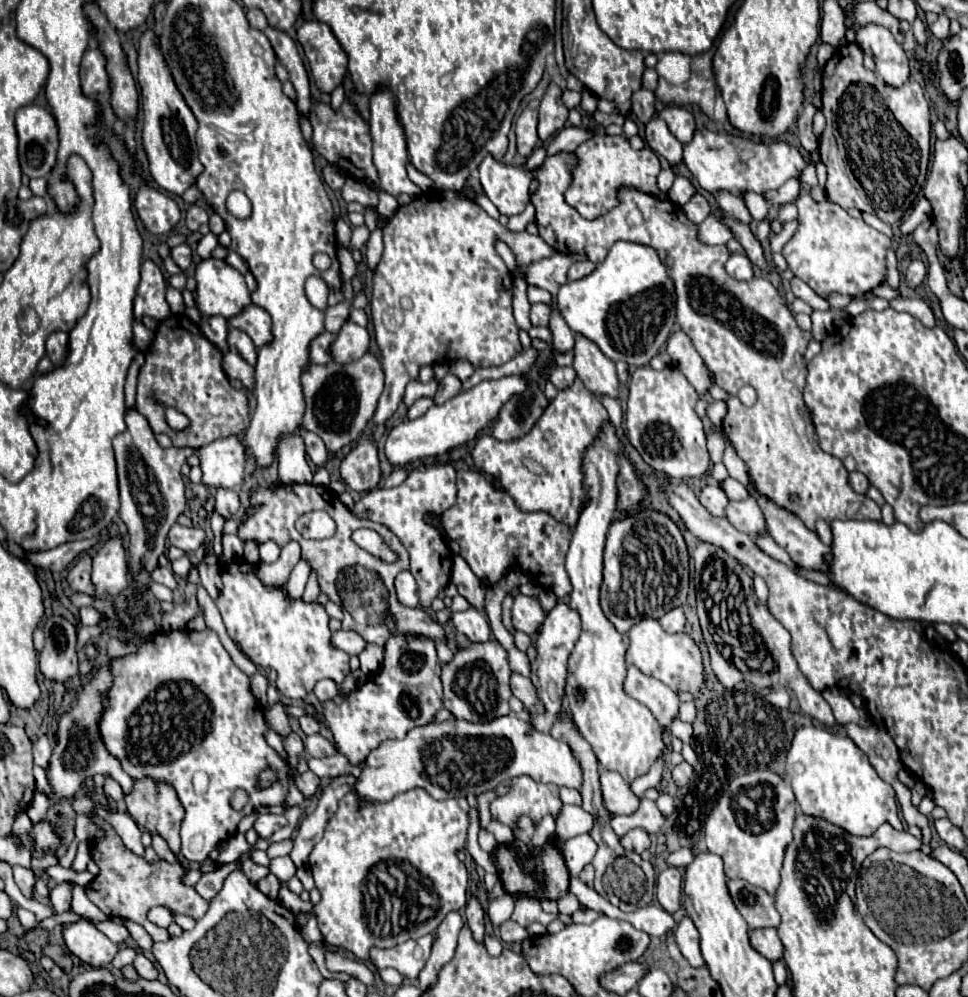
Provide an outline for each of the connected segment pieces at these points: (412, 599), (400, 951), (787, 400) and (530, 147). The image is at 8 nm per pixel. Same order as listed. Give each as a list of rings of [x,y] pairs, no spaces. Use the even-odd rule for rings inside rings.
[[[401,572],[395,578],[395,590],[397,590],[397,598],[403,606],[409,608],[417,608],[419,606],[419,594],[417,594],[417,582],[411,576],[411,572]]]
[[[427,934],[419,940],[409,940],[395,948],[389,948],[389,950],[373,948],[371,962],[377,964],[377,968],[391,966],[391,968],[399,970],[405,978],[417,978],[429,960],[433,942],[435,942],[435,936]]]
[[[565,150],[545,158],[541,168],[533,172],[533,178],[537,180],[537,190],[531,194],[531,204],[537,210],[539,236],[559,254],[583,254],[595,264],[605,260],[609,248],[617,240],[649,244],[659,250],[671,278],[675,280],[677,322],[681,330],[691,338],[695,350],[699,352],[707,368],[711,370],[715,384],[719,384],[729,394],[733,394],[733,398],[727,400],[727,416],[723,420],[723,430],[727,438],[733,442],[737,454],[747,462],[755,488],[763,496],[771,498],[775,504],[797,514],[803,520],[803,524],[811,530],[815,530],[817,518],[823,518],[827,522],[835,518],[881,520],[881,508],[867,496],[855,494],[851,486],[847,484],[847,470],[843,462],[823,452],[817,444],[813,420],[803,402],[803,386],[805,386],[805,376],[807,376],[803,352],[813,336],[811,332],[805,332],[797,326],[793,314],[785,306],[777,288],[773,288],[773,284],[767,278],[751,278],[749,282],[731,278],[725,272],[725,262],[729,258],[727,246],[703,244],[699,240],[699,226],[691,222],[681,210],[681,206],[677,206],[669,198],[621,188],[617,192],[619,204],[613,210],[609,210],[609,214],[595,218],[595,220],[581,218],[581,214],[577,214],[577,210],[573,210],[573,206],[565,202],[565,190],[569,190],[569,182],[573,180],[571,174],[573,174],[573,152],[565,152]],[[743,386],[753,386],[757,390],[757,402],[753,406],[745,406],[737,398],[737,390]],[[793,492],[799,494],[799,502],[789,500],[789,494]]]
[[[531,100],[517,120],[515,134],[517,134],[517,152],[521,156],[529,156],[539,144],[537,114],[539,114],[539,100]]]

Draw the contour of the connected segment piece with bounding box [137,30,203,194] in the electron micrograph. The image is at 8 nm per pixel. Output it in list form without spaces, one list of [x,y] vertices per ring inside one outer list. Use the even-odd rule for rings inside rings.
[[[145,30],[139,42],[139,88],[141,88],[141,108],[143,108],[143,150],[149,162],[149,174],[153,180],[171,194],[183,194],[203,170],[197,158],[195,132],[197,118],[189,110],[187,102],[181,98],[173,82],[173,74],[169,74],[169,66],[165,66],[165,56],[161,54],[161,46],[157,46],[157,34],[153,30]]]

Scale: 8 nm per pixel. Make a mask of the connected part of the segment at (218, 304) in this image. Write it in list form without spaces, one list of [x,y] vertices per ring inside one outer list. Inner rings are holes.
[[[207,258],[197,270],[197,308],[205,316],[235,318],[251,304],[251,294],[245,286],[243,274],[225,264],[225,260]]]

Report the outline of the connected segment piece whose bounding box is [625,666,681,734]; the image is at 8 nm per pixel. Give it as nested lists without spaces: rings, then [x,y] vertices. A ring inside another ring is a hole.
[[[629,666],[627,670],[625,692],[631,694],[641,704],[645,704],[657,718],[659,726],[671,734],[671,722],[679,718],[679,706],[681,706],[677,692],[673,692],[657,678],[641,674],[635,666]]]

